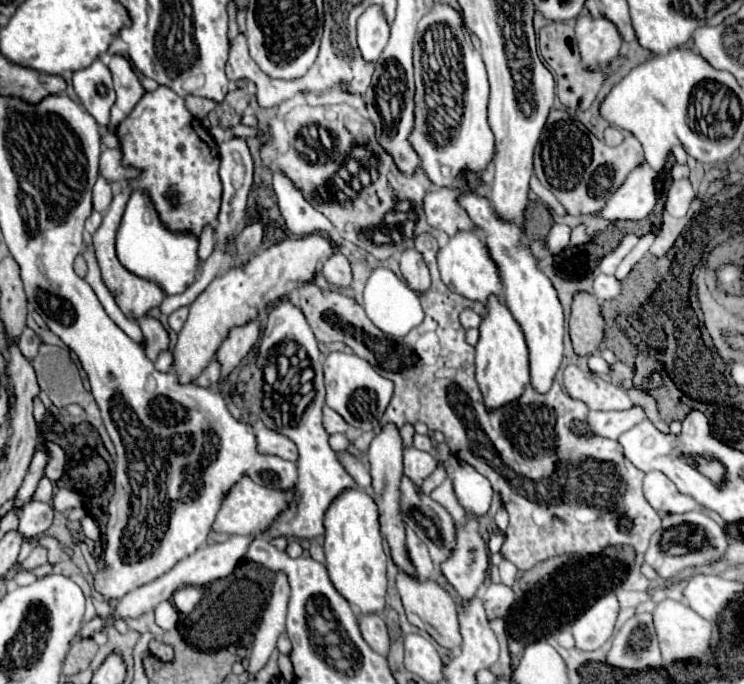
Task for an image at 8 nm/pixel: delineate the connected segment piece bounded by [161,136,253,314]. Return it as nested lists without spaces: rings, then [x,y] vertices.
[[[231,136],[231,138],[227,138],[225,142],[221,142],[221,144],[219,144],[219,156],[221,156],[219,176],[221,176],[221,182],[223,182],[223,204],[221,204],[219,220],[217,220],[217,226],[215,226],[217,246],[215,246],[213,254],[205,260],[205,264],[201,266],[201,270],[199,270],[195,282],[191,284],[191,288],[187,288],[183,294],[177,294],[177,296],[165,296],[165,300],[163,300],[163,304],[161,304],[161,312],[163,312],[163,314],[171,314],[173,310],[177,310],[177,308],[181,308],[181,306],[189,306],[189,304],[209,286],[209,282],[219,274],[219,268],[221,268],[221,262],[223,262],[223,258],[225,258],[227,242],[229,242],[231,232],[235,232],[235,228],[243,222],[245,208],[247,208],[247,198],[249,198],[249,192],[251,192],[251,186],[253,186],[253,160],[251,160],[251,154],[249,154],[249,148],[247,148],[245,138]]]

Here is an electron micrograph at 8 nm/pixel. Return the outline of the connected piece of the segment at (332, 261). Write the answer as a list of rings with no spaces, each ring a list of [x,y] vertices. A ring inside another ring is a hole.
[[[335,254],[323,266],[323,276],[335,288],[349,288],[351,286],[351,264],[343,254]]]

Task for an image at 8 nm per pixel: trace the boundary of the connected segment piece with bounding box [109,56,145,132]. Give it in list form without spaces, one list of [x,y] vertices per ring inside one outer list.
[[[111,56],[109,70],[113,74],[113,84],[117,92],[117,102],[111,108],[111,132],[115,132],[119,122],[127,118],[129,112],[135,108],[135,104],[143,98],[145,88],[127,58]]]

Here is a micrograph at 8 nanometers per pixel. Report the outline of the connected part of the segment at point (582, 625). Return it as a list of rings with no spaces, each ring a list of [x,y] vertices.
[[[607,594],[599,598],[581,618],[573,622],[573,636],[577,648],[581,650],[601,648],[615,630],[619,610],[621,606],[615,594]]]

